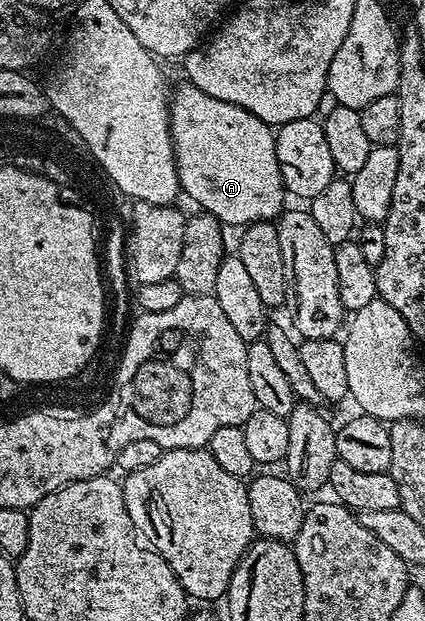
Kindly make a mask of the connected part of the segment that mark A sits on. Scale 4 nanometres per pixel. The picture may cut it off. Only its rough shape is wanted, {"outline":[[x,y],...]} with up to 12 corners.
{"outline":[[182,84],[184,197],[226,227],[286,205],[269,123]]}

